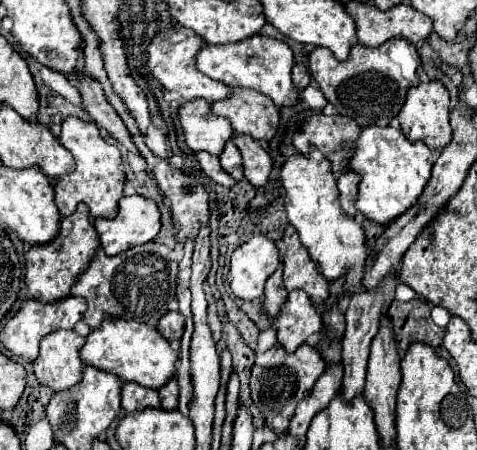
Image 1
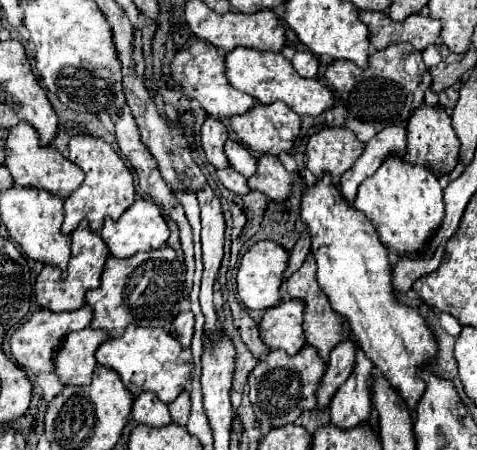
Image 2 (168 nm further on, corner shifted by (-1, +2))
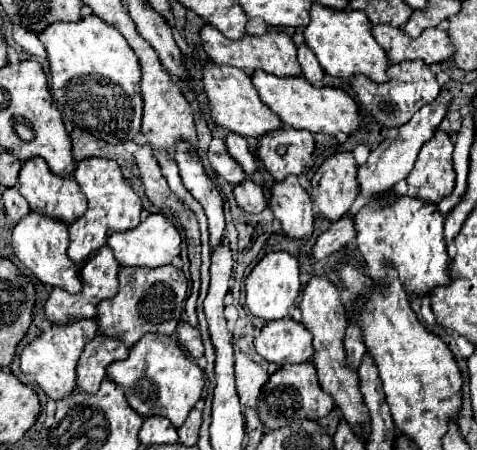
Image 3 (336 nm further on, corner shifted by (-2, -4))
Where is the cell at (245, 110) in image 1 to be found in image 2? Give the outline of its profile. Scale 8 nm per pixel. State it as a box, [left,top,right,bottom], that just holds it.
[229,102,301,154]

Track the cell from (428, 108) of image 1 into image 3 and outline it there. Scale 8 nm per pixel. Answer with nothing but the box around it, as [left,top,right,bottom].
[408,130,454,204]

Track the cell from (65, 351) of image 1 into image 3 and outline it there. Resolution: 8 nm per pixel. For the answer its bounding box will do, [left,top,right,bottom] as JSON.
[78,336,128,394]

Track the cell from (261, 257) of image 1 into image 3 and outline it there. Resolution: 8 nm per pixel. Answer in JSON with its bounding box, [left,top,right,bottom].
[246,252,300,320]

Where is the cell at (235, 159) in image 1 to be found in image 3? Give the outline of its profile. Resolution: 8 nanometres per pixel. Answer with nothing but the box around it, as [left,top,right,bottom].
[226,132,256,176]

